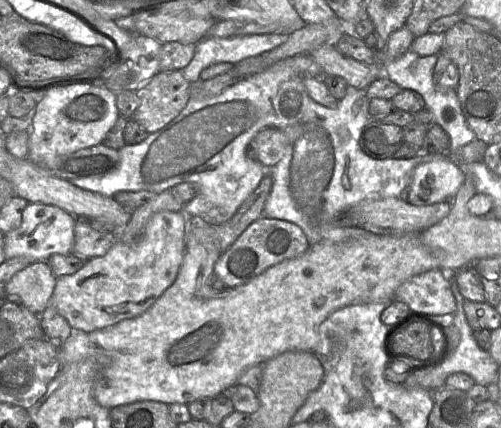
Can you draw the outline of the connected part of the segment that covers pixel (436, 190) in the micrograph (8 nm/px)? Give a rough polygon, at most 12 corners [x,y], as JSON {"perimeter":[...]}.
{"perimeter":[[447,156],[414,168],[407,203],[451,201],[466,176]]}

